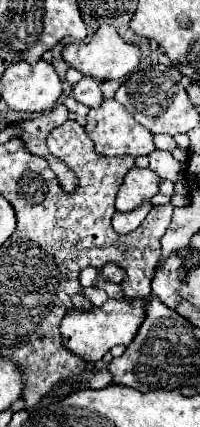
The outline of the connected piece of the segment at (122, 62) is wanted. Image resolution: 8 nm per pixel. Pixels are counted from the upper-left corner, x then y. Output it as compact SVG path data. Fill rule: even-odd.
M104 25L100 27L94 37L90 39L90 43L70 43L70 45L64 45L62 49L62 59L72 67L72 69L78 69L82 75L88 75L96 81L110 81L110 79L122 79L124 75L132 73L138 69L140 65L140 49L136 45L130 45L130 43L124 43L120 39L120 35L116 33L116 29L112 25Z

